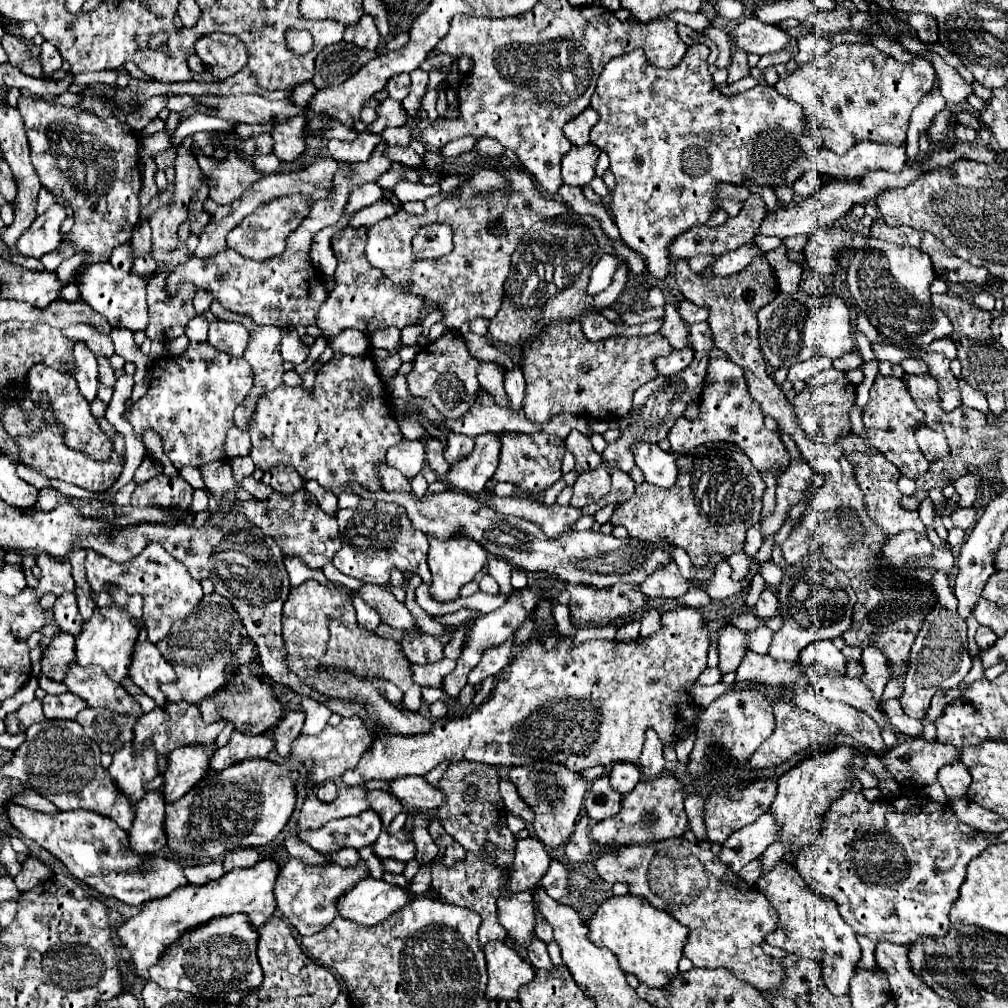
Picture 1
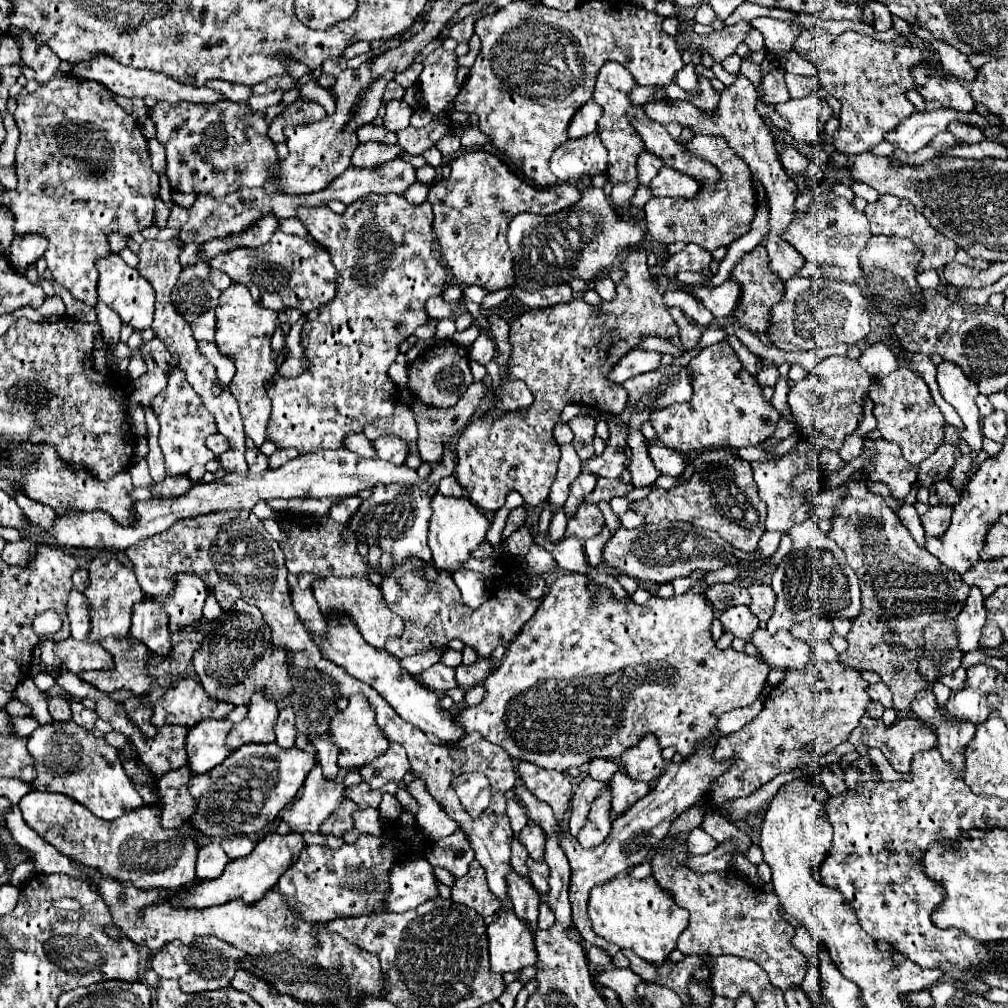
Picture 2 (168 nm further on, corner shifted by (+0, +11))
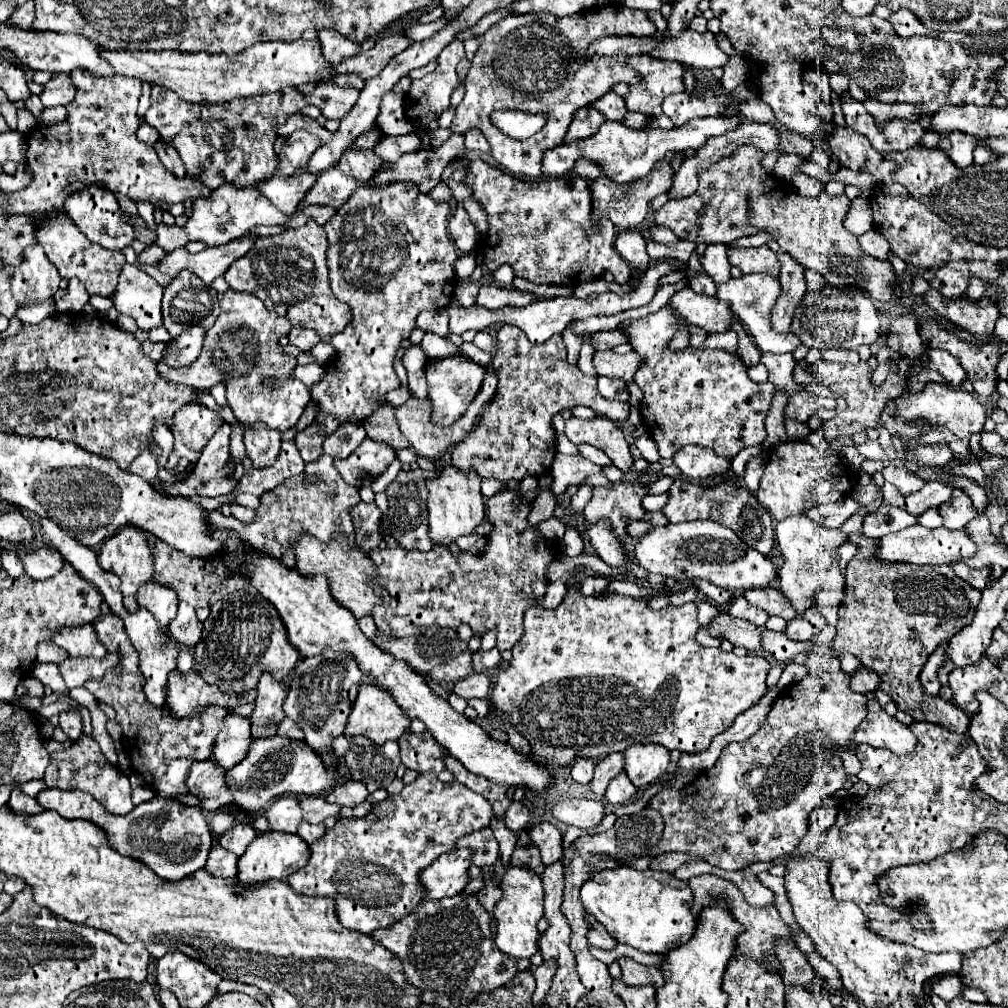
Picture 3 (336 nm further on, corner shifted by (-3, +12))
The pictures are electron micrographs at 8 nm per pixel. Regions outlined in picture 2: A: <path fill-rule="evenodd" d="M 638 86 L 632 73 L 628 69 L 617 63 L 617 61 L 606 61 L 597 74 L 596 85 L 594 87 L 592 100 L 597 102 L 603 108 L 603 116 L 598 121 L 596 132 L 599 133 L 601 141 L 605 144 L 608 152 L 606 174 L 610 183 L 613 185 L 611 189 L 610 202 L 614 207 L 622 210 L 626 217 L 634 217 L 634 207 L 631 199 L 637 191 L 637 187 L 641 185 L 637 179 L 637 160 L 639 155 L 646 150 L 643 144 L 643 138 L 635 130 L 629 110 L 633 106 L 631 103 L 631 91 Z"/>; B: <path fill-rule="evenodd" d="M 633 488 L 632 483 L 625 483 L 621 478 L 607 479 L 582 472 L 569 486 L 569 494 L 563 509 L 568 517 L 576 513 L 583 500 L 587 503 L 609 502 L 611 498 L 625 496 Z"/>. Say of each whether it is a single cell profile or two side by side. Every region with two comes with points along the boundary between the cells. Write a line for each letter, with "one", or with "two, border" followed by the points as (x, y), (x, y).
A: one
B: two, border (598, 477), (591, 492), (583, 499)

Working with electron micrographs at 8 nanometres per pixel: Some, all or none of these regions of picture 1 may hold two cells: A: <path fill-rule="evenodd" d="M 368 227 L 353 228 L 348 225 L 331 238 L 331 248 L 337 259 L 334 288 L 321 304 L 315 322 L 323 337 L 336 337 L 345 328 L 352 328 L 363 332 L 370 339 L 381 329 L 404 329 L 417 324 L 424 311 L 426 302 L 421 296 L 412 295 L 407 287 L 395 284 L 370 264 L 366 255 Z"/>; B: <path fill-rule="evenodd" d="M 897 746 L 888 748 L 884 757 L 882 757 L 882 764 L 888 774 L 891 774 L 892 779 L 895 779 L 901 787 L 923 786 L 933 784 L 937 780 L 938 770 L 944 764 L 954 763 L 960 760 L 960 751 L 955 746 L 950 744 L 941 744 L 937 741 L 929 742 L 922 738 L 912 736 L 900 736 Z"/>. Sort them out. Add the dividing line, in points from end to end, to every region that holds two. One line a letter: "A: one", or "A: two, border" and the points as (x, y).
A: one
B: one

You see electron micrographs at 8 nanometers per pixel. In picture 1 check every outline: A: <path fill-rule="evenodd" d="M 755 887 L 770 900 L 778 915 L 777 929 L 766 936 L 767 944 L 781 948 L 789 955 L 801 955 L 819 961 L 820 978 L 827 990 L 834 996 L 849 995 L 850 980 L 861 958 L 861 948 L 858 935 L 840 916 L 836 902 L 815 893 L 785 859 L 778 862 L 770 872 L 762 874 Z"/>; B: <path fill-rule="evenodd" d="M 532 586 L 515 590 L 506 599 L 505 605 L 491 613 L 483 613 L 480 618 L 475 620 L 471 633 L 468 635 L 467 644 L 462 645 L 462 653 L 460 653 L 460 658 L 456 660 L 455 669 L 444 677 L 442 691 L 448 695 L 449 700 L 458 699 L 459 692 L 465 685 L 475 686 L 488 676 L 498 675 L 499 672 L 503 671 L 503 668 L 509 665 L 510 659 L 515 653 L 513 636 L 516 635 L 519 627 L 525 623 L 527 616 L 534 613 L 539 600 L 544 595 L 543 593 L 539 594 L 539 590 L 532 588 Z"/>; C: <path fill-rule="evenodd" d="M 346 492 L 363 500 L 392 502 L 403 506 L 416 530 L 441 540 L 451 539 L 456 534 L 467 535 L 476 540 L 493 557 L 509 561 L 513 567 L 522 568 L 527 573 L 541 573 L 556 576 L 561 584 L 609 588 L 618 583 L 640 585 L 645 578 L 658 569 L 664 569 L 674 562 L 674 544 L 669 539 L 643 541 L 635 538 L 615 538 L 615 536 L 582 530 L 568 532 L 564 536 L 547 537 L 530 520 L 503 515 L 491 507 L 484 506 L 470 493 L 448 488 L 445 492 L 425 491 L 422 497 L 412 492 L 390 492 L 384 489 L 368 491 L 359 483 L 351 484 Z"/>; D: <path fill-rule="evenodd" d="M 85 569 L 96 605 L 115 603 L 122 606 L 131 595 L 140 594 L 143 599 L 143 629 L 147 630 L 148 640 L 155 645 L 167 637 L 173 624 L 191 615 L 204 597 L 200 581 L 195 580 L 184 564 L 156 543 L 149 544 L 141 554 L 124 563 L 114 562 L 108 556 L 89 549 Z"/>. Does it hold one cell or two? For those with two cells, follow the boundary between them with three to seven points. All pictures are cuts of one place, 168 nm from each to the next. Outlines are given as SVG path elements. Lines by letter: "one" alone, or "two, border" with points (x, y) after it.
A: one
B: two, border (512, 636), (498, 645), (488, 647), (480, 655), (479, 661), (467, 676), (468, 683)
C: one
D: one

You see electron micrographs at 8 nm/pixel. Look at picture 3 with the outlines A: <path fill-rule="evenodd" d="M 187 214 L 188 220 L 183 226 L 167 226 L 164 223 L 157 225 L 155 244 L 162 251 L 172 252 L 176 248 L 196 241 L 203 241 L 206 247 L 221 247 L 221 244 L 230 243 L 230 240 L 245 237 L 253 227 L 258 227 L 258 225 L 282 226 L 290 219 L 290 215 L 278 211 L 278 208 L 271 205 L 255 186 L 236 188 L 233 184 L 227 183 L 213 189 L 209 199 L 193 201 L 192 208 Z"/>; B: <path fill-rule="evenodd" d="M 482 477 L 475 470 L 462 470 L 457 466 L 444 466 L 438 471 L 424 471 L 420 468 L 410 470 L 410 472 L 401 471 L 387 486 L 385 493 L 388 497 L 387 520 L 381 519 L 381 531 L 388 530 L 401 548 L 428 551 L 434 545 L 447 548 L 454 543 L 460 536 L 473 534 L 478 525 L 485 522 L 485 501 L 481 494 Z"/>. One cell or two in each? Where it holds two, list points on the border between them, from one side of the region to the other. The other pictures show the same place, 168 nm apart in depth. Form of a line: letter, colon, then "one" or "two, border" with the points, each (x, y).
A: one
B: two, border (437, 471), (434, 477), (430, 477), (424, 483), (426, 489), (428, 532), (435, 544)

